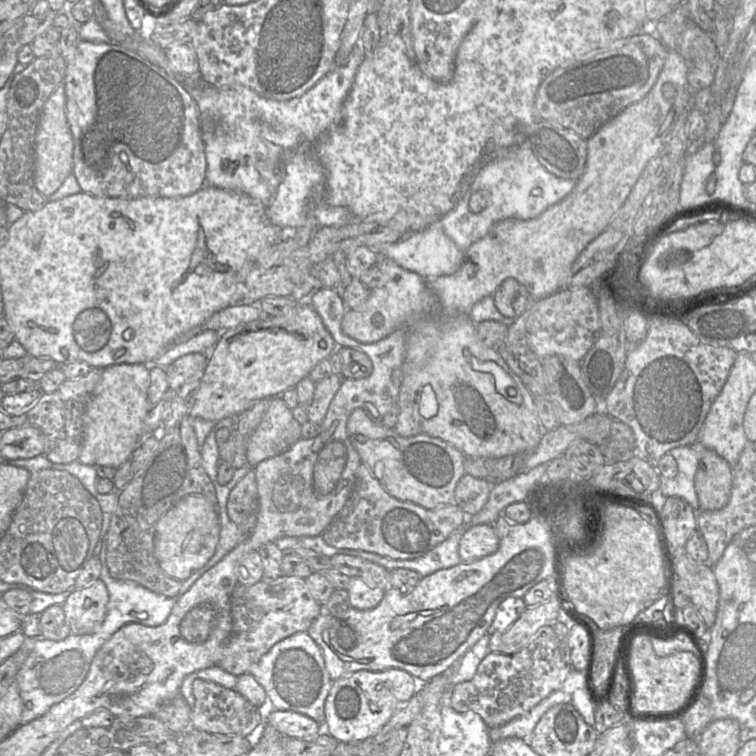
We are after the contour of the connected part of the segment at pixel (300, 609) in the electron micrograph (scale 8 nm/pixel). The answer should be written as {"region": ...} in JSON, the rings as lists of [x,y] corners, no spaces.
{"region":[[[280,576],[276,579],[262,579],[253,585],[237,584],[230,596],[232,631],[223,648],[217,666],[224,671],[240,676],[248,672],[277,642],[297,632],[307,632],[314,620],[324,612],[323,606],[311,595],[305,579],[293,576]]]}

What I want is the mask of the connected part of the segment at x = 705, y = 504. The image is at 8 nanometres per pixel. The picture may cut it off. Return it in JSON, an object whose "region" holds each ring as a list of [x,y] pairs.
{"region":[[[705,449],[695,475],[701,510],[716,511],[727,505],[732,490],[733,468],[715,451]]]}

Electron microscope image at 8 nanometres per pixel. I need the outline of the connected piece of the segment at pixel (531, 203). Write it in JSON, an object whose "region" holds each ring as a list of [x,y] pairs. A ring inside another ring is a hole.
{"region":[[[526,139],[509,154],[482,168],[458,204],[441,218],[440,224],[445,234],[465,252],[473,243],[486,236],[499,221],[509,218],[530,220],[538,217],[563,200],[573,190],[576,182],[577,180],[560,178],[547,171]],[[479,190],[488,192],[488,206],[473,213],[469,208],[469,191]]]}

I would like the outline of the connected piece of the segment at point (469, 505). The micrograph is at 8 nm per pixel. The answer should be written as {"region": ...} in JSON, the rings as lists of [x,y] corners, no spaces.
{"region":[[[465,474],[454,492],[455,504],[467,515],[477,514],[486,504],[495,483]]]}

